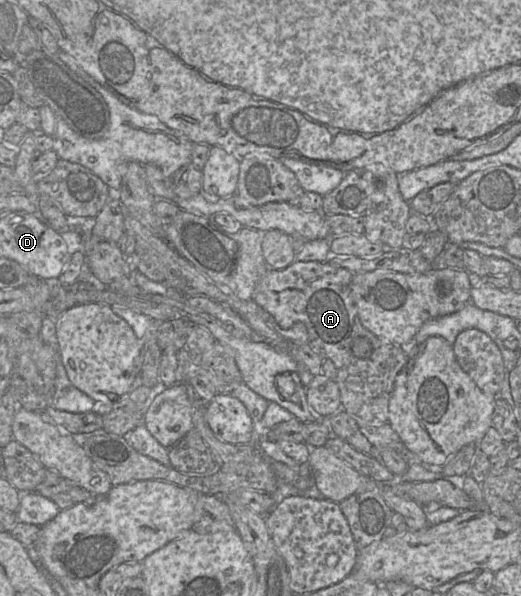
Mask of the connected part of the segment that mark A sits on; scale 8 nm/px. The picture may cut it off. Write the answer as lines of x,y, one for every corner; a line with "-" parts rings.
295,260
292,264
290,264
288,267
282,270
275,270
271,268
267,269
267,271
260,278
260,280
255,286
252,295
252,300
256,304
258,304
261,308
263,308
266,312
268,312
272,316
272,318
276,321
276,323
283,329
290,328
296,322
302,322
306,326
308,332
308,345
315,353
323,355
326,358
329,358
336,367
337,376
335,380
340,390
340,399
342,403
341,409
344,410
358,424
362,426
378,427
388,423
389,399
394,387
396,377
406,363
407,355
400,345
396,345
380,339
362,325
351,293
351,281
353,275
354,274
349,270
342,268
340,266
330,265
328,262
318,262
318,261
303,262

